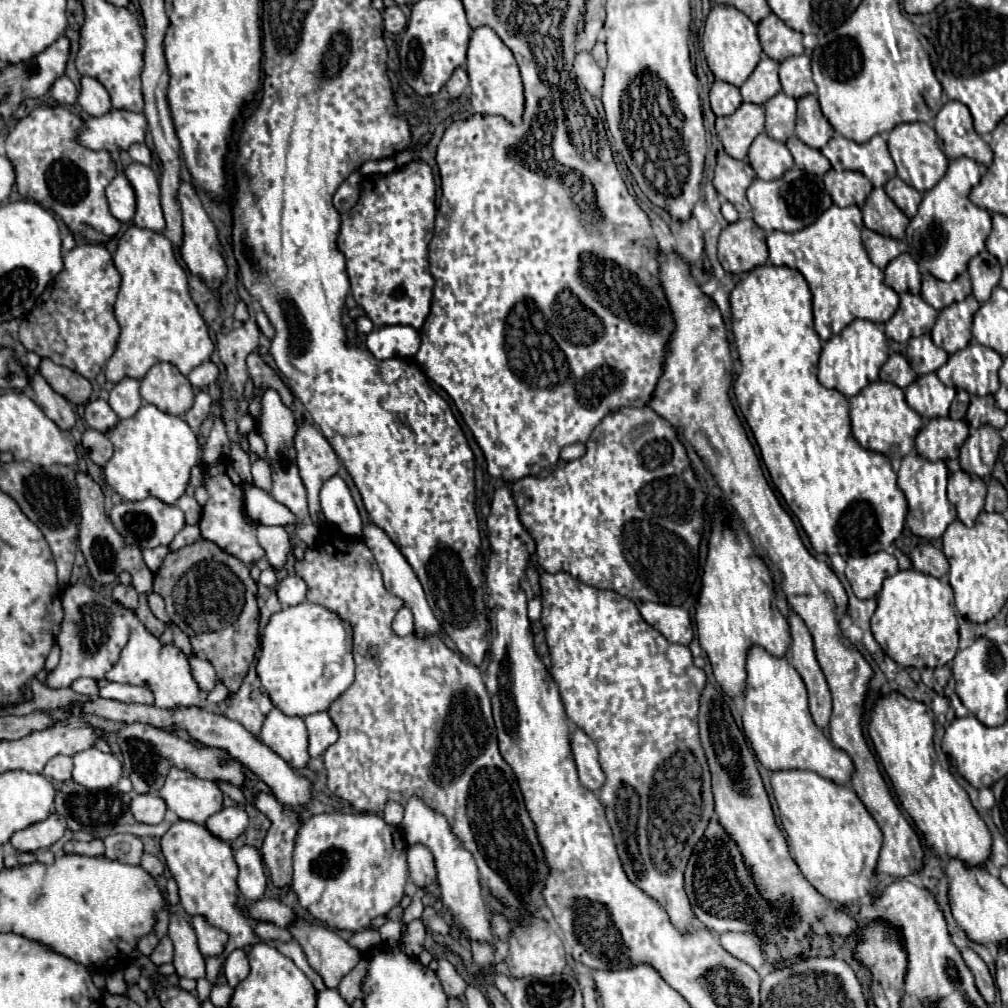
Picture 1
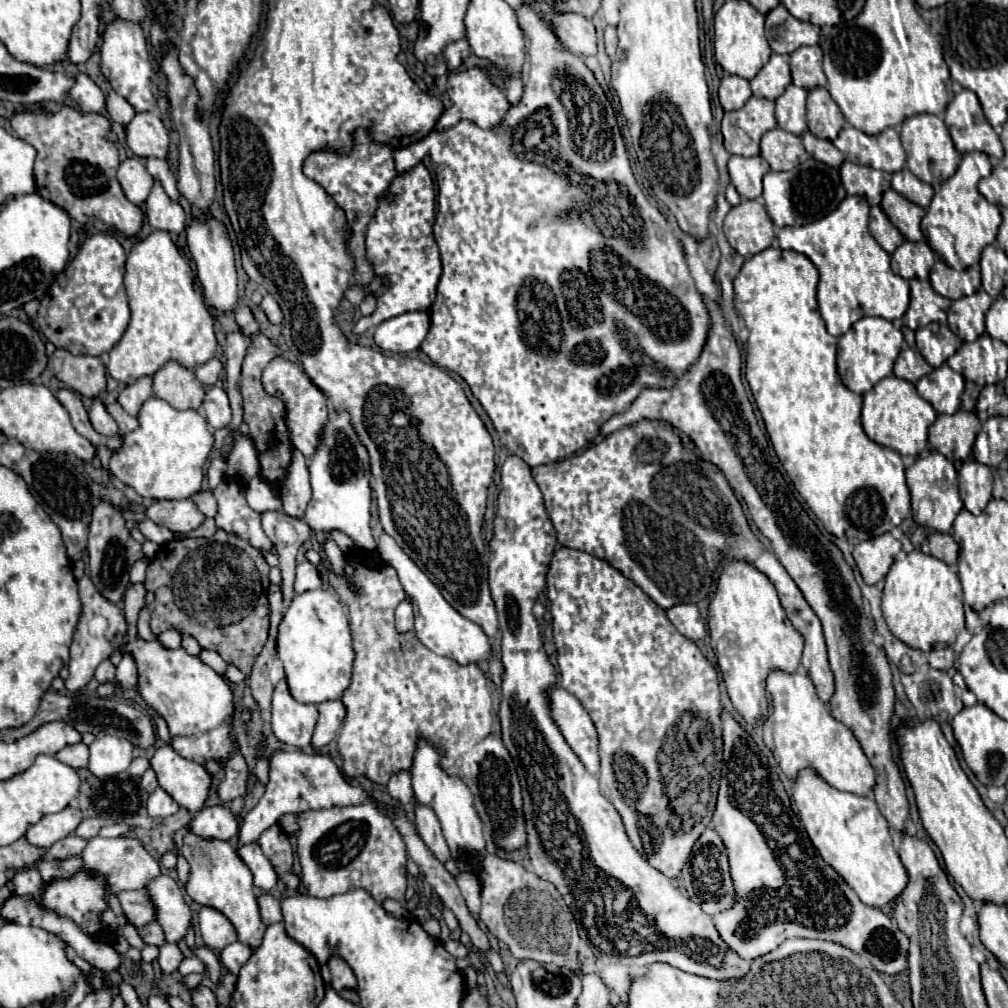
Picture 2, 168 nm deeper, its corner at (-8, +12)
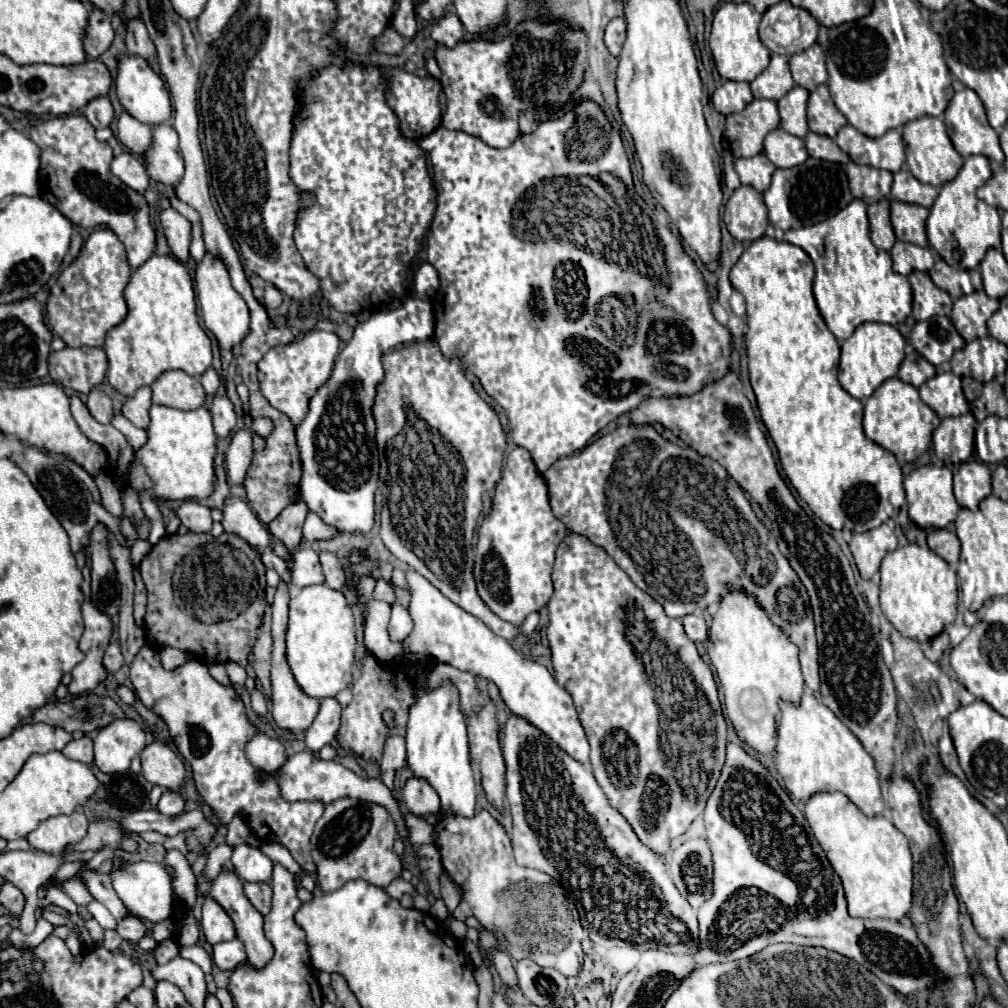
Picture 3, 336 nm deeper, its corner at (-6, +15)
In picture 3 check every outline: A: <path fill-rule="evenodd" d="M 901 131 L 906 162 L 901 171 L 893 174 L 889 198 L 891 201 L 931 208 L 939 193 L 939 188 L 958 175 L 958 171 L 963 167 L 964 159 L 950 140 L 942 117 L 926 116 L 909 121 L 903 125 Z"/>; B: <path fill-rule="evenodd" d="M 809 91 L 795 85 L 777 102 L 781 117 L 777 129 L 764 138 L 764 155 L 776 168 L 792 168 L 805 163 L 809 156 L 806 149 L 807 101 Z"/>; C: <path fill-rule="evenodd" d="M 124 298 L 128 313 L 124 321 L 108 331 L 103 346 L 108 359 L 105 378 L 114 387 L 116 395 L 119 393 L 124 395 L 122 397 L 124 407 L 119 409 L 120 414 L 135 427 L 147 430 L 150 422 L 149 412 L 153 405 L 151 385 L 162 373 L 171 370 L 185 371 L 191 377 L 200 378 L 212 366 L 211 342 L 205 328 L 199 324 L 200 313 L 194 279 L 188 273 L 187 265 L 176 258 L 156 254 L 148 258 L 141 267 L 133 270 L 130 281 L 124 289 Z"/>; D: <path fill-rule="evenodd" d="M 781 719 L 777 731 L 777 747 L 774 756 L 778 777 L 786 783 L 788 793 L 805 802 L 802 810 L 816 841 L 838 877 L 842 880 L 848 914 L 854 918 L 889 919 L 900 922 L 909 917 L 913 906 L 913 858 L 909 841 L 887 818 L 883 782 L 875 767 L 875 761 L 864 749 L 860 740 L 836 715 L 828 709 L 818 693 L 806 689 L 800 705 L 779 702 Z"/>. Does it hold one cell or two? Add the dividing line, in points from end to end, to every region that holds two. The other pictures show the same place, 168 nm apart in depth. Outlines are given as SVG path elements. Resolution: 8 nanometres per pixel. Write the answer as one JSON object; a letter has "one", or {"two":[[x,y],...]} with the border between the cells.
{"A":{"two":[[905,165],[919,180],[938,188]]},"B":{"two":[[778,126],[790,133],[802,139]]},"C":{"two":[[150,388],[142,386],[132,396],[124,399]]},"D":{"two":[[806,801],[816,792],[838,791],[845,794],[867,816],[884,815]]}}

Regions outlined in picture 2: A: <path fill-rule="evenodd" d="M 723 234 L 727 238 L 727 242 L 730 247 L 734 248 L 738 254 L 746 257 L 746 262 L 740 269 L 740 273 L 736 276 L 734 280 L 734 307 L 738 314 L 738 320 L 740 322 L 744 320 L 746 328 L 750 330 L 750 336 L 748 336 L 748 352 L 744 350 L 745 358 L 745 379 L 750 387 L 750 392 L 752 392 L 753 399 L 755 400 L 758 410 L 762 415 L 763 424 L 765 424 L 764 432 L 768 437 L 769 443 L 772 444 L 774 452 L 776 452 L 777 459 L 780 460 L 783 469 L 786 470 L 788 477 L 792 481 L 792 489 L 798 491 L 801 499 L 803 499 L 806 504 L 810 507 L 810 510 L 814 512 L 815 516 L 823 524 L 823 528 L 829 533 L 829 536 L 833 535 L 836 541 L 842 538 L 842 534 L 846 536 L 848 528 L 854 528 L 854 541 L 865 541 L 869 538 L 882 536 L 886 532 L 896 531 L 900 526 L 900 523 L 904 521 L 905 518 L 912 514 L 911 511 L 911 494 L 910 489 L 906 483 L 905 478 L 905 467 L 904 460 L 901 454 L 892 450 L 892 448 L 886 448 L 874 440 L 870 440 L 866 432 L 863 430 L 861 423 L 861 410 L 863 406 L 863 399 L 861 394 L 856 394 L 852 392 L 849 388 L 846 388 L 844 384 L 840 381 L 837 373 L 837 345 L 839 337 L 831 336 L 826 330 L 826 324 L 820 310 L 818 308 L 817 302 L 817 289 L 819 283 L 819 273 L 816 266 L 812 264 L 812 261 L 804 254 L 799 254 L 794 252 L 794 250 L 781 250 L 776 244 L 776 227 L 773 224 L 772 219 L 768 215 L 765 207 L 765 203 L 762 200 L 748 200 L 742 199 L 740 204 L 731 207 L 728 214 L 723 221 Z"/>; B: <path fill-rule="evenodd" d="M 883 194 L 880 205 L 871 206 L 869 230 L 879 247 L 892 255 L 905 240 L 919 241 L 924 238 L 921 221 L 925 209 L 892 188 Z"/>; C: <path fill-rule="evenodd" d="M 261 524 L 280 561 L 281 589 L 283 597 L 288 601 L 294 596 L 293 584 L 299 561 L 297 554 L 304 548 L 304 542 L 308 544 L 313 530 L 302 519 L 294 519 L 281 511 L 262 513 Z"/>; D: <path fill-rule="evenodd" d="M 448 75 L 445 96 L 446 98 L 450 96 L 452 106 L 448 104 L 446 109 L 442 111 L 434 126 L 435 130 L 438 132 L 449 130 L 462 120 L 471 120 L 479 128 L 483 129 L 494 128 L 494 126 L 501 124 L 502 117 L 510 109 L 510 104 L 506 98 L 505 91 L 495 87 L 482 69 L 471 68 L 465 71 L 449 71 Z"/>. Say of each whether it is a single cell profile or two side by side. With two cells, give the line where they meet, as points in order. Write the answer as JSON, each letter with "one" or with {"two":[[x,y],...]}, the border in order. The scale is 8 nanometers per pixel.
{"A":{"two":[[775,245],[766,247],[746,258]]},"B":{"two":[[880,205],[882,211],[905,239]]},"C":"one","D":"one"}

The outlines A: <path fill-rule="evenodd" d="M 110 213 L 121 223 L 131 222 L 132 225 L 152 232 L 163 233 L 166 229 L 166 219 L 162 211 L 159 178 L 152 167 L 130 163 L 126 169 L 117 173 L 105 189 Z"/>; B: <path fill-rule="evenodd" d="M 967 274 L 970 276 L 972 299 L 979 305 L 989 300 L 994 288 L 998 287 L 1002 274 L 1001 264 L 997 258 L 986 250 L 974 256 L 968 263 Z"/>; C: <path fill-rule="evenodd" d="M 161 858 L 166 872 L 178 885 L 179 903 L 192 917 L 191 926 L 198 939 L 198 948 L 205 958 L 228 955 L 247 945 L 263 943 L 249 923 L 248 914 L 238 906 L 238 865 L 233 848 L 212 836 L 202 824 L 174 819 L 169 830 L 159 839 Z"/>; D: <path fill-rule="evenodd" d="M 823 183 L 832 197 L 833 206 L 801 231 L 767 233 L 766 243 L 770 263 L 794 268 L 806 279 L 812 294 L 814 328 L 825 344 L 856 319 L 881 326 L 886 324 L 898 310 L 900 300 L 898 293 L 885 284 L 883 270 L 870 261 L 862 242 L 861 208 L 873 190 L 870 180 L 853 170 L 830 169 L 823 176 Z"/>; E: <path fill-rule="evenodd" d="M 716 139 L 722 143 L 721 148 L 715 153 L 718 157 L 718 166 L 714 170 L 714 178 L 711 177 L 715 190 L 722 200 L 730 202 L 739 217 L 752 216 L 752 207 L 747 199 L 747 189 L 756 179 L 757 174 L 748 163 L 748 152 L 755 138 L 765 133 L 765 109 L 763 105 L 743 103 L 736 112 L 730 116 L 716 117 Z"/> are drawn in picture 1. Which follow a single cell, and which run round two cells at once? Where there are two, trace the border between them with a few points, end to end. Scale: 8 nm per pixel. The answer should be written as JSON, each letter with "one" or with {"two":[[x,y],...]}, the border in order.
{"A":{"two":[[121,171],[133,187],[135,194],[136,204],[132,222]]},"B":"one","C":{"two":[[192,917],[199,914],[225,933],[228,941],[224,947],[223,954]]},"D":{"two":[[833,205],[840,205],[842,207],[856,205],[860,209]]},"E":{"two":[[722,148],[727,155],[735,159],[747,161]]}}

